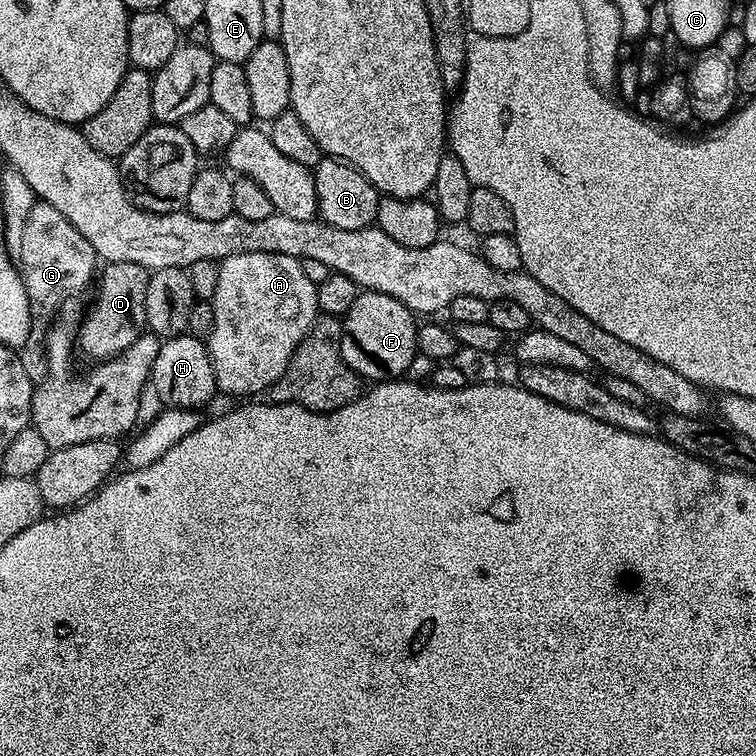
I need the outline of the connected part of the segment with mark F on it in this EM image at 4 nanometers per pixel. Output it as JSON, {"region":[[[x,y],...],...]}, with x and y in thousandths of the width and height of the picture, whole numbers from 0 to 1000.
{"region":[[[478,385],[468,405],[463,405],[460,414],[452,419],[452,427],[463,446],[450,454],[452,474],[483,504],[507,505],[533,499],[553,470],[552,419],[532,399],[526,399],[526,394],[516,394],[516,389]]]}

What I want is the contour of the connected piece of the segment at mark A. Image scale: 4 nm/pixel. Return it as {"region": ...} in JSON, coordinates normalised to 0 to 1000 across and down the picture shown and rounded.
{"region":[[[327,333],[290,345],[288,384],[279,397],[283,413],[280,435],[272,446],[278,479],[283,487],[286,512],[292,520],[333,526],[337,519],[353,520],[378,489],[389,463],[405,447],[421,422],[418,378],[405,368],[397,345],[378,336]]]}

